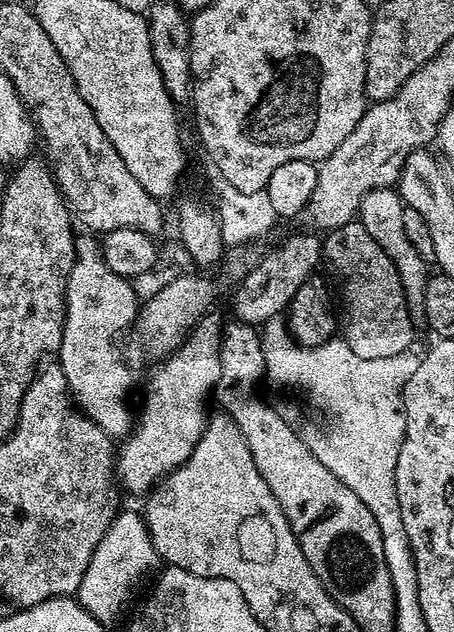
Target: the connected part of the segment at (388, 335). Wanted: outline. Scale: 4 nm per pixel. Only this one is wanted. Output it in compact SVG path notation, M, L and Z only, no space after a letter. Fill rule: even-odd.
M359 222L327 233L322 240L322 256L340 279L344 295L342 339L358 358L390 358L409 351L412 345L413 309L408 307L395 264L374 242Z

